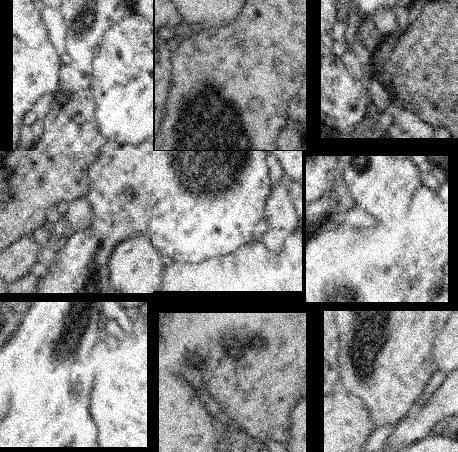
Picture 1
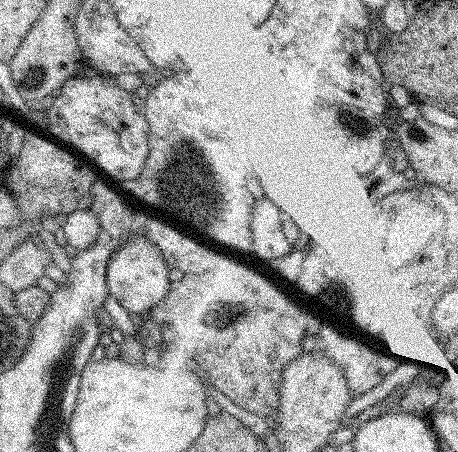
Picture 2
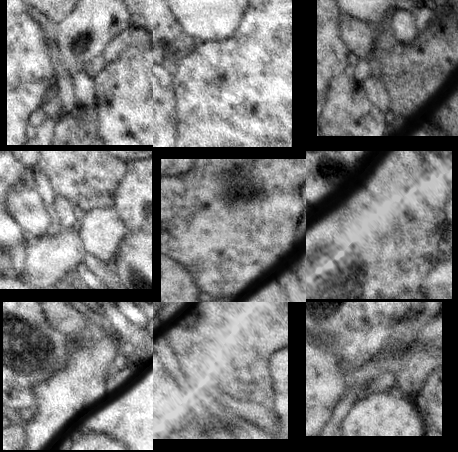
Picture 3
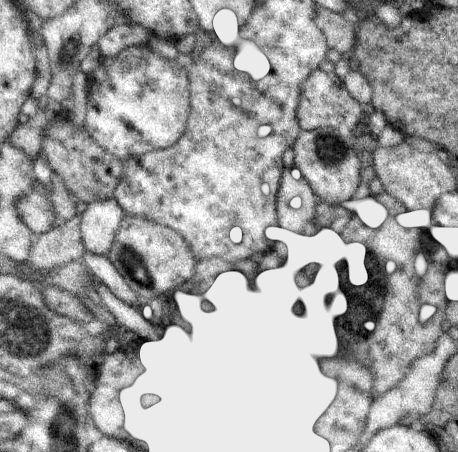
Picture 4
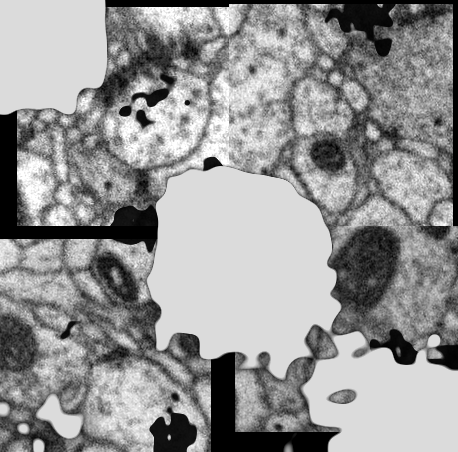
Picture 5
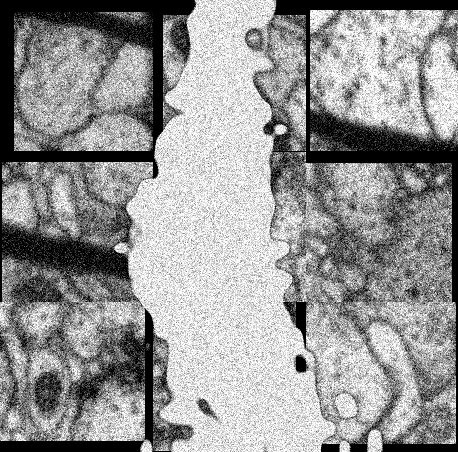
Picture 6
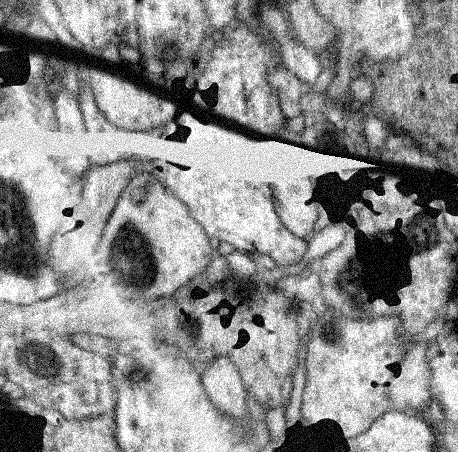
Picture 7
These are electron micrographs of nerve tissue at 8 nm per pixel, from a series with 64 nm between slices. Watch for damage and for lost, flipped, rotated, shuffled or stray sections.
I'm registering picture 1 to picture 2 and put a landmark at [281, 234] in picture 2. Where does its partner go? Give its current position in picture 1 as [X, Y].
[292, 208]

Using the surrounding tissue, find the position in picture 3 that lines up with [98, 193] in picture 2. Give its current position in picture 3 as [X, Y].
[114, 196]

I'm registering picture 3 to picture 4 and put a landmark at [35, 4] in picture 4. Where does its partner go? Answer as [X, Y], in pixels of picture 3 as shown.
[41, 11]

